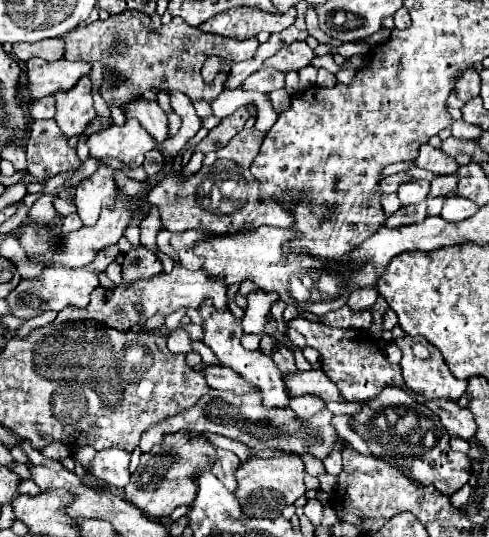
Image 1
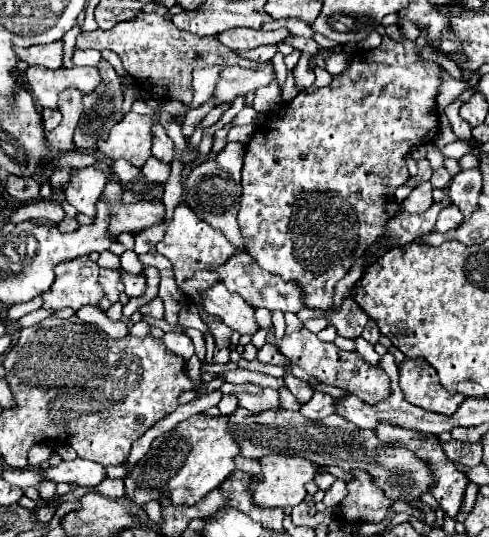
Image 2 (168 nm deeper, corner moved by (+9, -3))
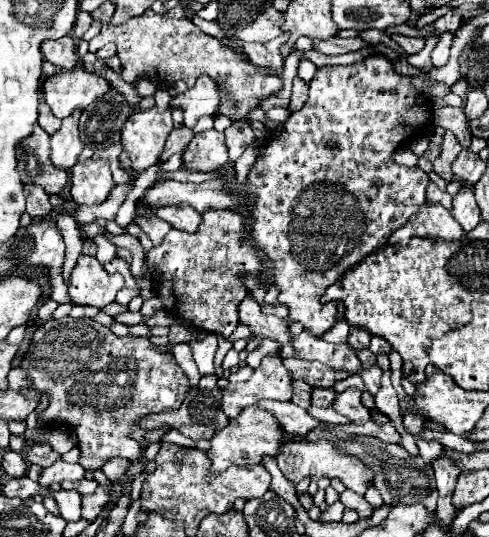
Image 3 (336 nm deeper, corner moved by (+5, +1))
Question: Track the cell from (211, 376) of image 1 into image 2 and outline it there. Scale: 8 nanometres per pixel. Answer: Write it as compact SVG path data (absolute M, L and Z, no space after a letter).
M224 383L220 387L224 395L236 395L240 407L246 407L248 411L266 411L266 409L280 409L278 405L278 391L276 389L264 389L258 385L232 385Z

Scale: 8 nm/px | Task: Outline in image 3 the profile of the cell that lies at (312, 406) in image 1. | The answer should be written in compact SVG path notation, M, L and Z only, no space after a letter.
M354 387L346 389L346 391L338 393L336 401L332 403L332 409L342 413L344 417L348 417L352 423L364 425L366 421L370 421L370 411L362 405L360 397L362 397L360 389L354 389Z

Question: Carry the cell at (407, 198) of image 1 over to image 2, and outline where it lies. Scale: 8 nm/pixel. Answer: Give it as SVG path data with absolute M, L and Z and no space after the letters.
M426 181L426 183L420 183L418 187L412 189L412 193L400 203L400 209L408 211L408 213L422 213L432 203L434 203L432 201L432 185L430 185L430 181Z

